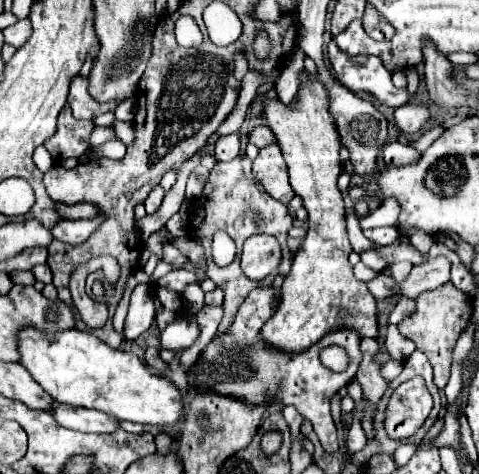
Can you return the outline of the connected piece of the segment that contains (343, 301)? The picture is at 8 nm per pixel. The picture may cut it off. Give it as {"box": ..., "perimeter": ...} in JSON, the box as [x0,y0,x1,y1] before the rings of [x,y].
{"box":[262,74,378,352],"perimeter":[[[302,74],[300,100],[290,106],[280,100],[266,102],[266,122],[278,138],[280,150],[290,168],[290,184],[302,198],[308,210],[308,234],[298,250],[292,270],[282,284],[282,304],[278,312],[264,324],[262,338],[286,352],[302,352],[316,344],[326,332],[338,328],[354,328],[362,336],[378,338],[378,308],[366,282],[354,278],[348,254],[352,252],[346,220],[344,200],[338,190],[338,176],[342,172],[338,130],[330,118],[326,89],[318,80],[308,80]]]}

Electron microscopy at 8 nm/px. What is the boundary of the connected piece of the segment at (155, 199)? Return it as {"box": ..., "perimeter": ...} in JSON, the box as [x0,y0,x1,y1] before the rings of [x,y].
{"box":[144,184,164,214],"perimeter":[[[158,184],[150,194],[148,194],[148,198],[146,198],[146,202],[144,202],[144,206],[146,206],[146,212],[148,214],[154,214],[158,208],[160,208],[160,204],[162,204],[162,200],[164,200],[164,188]]]}

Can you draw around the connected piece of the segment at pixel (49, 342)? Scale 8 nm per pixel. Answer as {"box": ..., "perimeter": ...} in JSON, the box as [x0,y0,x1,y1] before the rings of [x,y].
{"box":[18,328,184,430],"perimeter":[[[24,328],[20,332],[18,344],[20,344],[20,364],[26,366],[28,372],[32,374],[32,378],[60,404],[94,408],[94,410],[102,410],[118,420],[160,426],[164,430],[168,430],[170,426],[178,424],[178,420],[184,418],[184,400],[182,400],[182,392],[176,384],[172,384],[160,372],[146,366],[136,354],[114,350],[114,348],[106,346],[94,334],[80,332],[80,330],[44,334],[36,328]]]}

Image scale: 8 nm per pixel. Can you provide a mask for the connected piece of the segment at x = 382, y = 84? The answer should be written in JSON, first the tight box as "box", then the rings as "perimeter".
{"box":[328,42,414,108],"perimeter":[[[336,42],[328,44],[328,62],[336,78],[354,92],[370,92],[386,106],[398,108],[414,98],[406,90],[398,90],[390,82],[390,72],[374,56],[350,56],[338,48]]]}

